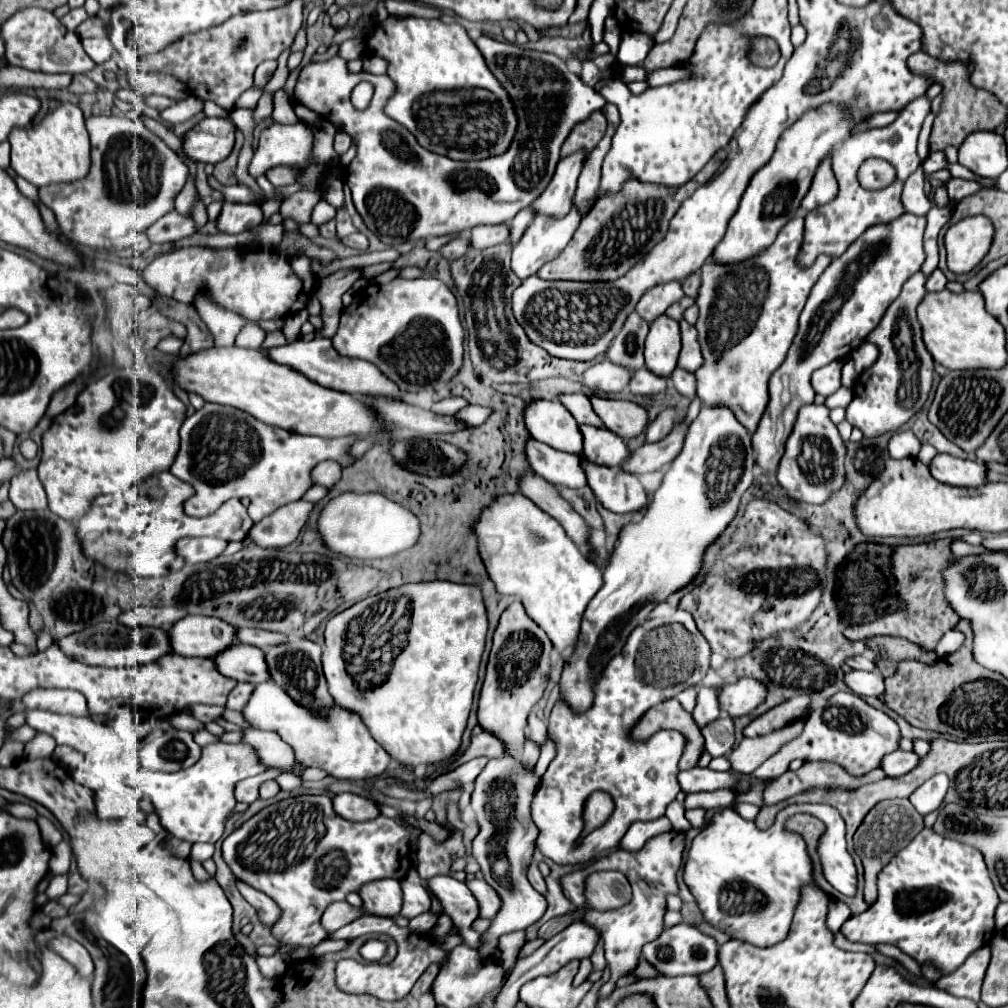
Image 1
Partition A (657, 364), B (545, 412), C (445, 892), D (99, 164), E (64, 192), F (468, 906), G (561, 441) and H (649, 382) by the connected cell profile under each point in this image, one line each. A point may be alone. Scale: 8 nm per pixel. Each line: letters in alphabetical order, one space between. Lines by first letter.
A
B G
C F
D E
H

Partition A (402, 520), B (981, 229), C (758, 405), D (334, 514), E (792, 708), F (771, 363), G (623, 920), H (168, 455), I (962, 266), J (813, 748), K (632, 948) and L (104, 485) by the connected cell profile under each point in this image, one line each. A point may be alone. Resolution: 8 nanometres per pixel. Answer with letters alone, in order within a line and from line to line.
A D
B I
C F
E
G K
H L
J

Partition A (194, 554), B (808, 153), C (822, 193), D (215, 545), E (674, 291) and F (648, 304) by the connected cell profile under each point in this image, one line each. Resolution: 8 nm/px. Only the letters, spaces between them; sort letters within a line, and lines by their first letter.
A D
B
C
E F

